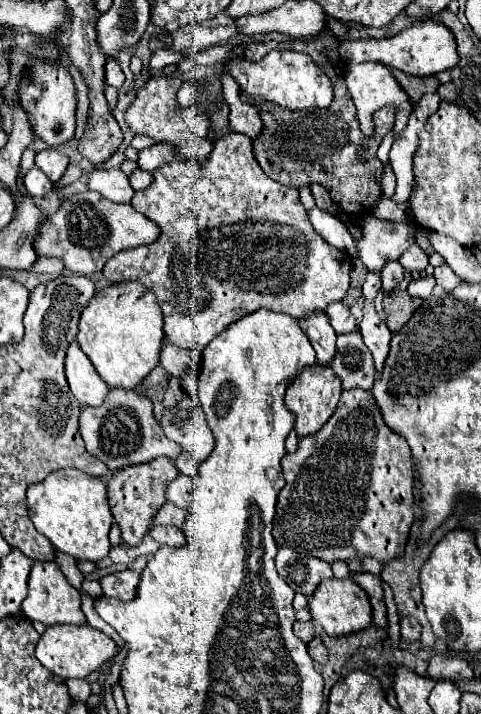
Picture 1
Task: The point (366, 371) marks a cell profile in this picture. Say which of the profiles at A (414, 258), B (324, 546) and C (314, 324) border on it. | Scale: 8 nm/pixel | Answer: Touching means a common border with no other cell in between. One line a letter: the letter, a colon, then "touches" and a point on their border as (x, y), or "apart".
A: apart
B: touches (357, 387)
C: touches (335, 349)

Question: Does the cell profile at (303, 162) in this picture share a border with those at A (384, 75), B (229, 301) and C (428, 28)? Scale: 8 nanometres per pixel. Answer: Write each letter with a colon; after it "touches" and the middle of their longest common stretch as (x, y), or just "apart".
A: touches (372, 113)
B: touches (266, 173)
C: touches (340, 55)

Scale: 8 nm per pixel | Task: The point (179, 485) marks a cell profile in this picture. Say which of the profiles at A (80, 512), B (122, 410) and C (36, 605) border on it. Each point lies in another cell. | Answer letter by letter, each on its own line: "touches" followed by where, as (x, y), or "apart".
A: apart
B: apart
C: apart

